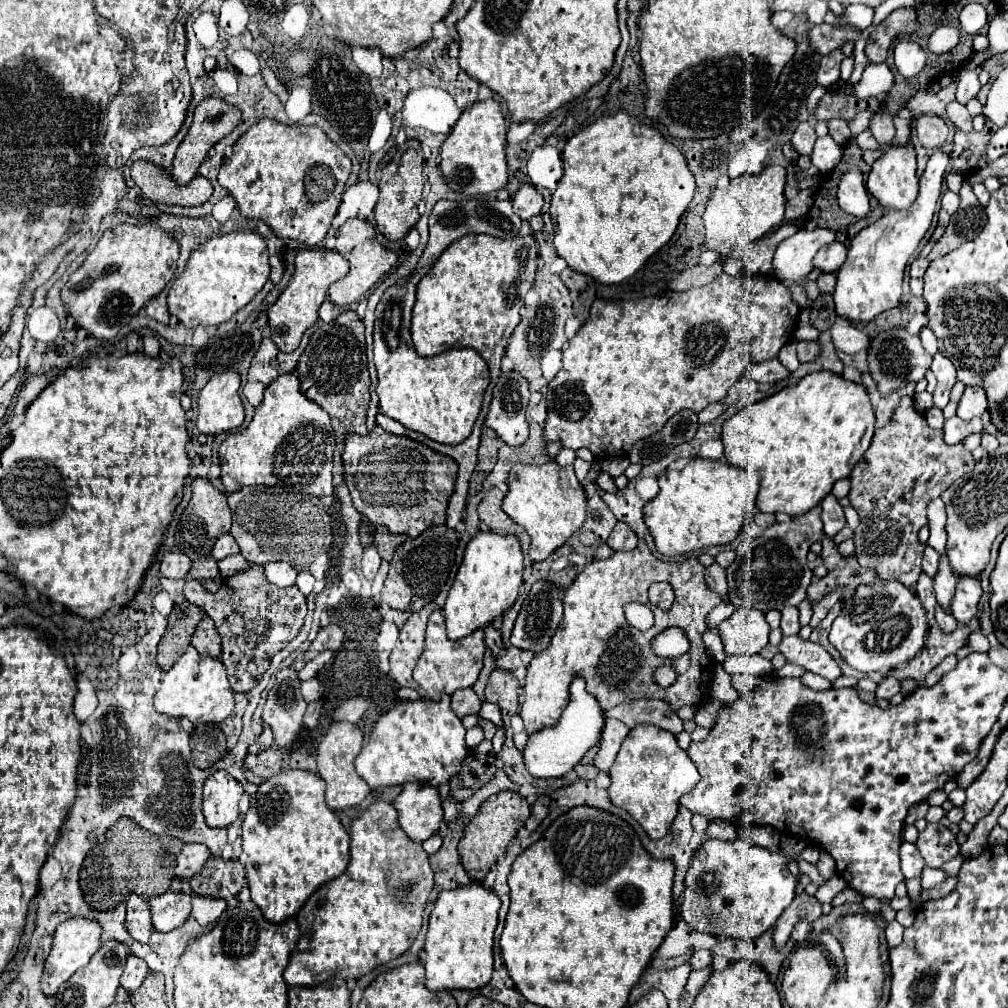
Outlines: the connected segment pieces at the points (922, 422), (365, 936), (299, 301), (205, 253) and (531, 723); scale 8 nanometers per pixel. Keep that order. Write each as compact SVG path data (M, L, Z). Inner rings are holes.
M903 396L893 410L893 416L887 426L879 428L871 440L869 450L861 456L861 462L851 472L851 492L849 500L851 506L861 516L861 526L855 530L855 556L857 562L865 570L873 570L877 578L881 580L899 580L907 588L913 588L917 584L917 578L921 574L921 558L925 544L919 542L917 532L921 526L927 524L927 502L933 498L939 498L943 490L947 490L955 480L967 476L975 466L975 458L971 452L963 448L963 444L949 446L941 438L941 430L935 430L927 424L925 416L915 410L913 398Z
M375 800L359 818L351 822L351 862L347 870L335 880L323 884L297 914L301 938L283 974L287 986L319 986L333 976L357 980L373 968L401 956L411 948L421 930L423 910L431 890L433 870L429 866L427 852L421 844L405 838L405 832L397 826L397 810L393 804Z
M309 248L309 250L299 250L295 256L295 272L283 290L283 294L277 298L277 302L269 308L269 326L271 326L271 340L281 352L293 352L301 336L307 328L311 328L319 316L317 310L321 302L327 298L327 290L333 282L343 278L349 272L349 262L341 258L335 250L319 250L319 248Z
M231 232L221 234L217 238L209 238L201 248L191 252L191 258L187 260L185 272L173 282L167 298L169 314L177 316L187 328L195 326L213 326L231 320L235 312L239 312L243 306L247 306L253 296L263 288L263 284L269 278L269 256L267 256L267 244L257 232Z
M639 542L629 554L613 552L607 560L591 560L585 570L577 574L569 590L563 592L565 614L557 634L553 634L553 642L547 650L533 656L527 666L527 682L523 686L525 700L519 712L525 732L533 734L559 722L559 716L569 700L571 680L575 676L585 678L587 692L597 698L603 714L617 704L639 698L663 700L673 712L683 706L705 704L709 700L709 680L703 680L703 676L711 662L701 636L707 630L705 616L721 602L721 596L707 588L703 574L705 566L695 556L683 562L661 562L651 554L645 542ZM655 582L669 582L675 590L675 602L669 612L651 606L647 598L647 590ZM629 602L641 602L653 610L653 628L641 632L627 624L623 608ZM667 628L681 628L689 638L691 648L679 658L659 658L651 648L651 640ZM663 664L673 666L677 672L677 682L669 688L661 688L653 680L655 668Z

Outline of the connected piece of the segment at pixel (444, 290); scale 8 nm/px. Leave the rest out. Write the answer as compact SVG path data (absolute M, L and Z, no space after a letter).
M469 234L457 242L453 242L441 256L439 260L435 262L435 266L431 268L431 272L427 272L419 286L417 286L417 302L413 306L413 320L411 320L411 338L413 338L413 344L415 344L415 350L417 354L421 356L437 356L445 350L451 350L451 348L473 348L481 354L481 358L487 362L489 370L491 370L491 378L493 378L493 384L491 388L495 386L497 378L499 378L499 372L501 372L501 358L505 354L505 348L507 348L507 342L509 342L509 336L513 334L515 326L519 324L519 310L523 308L523 298L527 294L527 290L533 286L533 280L535 280L535 272L537 272L537 242L533 236L517 236L517 238L511 238L511 240L499 240L499 238L489 238L485 234Z

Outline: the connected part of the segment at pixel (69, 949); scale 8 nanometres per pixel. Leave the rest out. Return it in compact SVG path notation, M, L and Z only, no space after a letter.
M85 918L65 920L63 924L57 926L55 936L53 936L53 946L47 956L43 976L41 976L41 992L45 996L55 996L63 982L67 982L79 968L89 964L91 956L99 950L99 936L101 936L101 928L97 926L97 922L85 920Z

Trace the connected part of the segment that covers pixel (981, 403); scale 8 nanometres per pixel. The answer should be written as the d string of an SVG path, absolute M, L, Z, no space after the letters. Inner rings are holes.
M969 386L965 388L961 400L959 400L959 410L957 416L963 420L971 420L975 416L981 416L987 410L987 396L981 386Z

